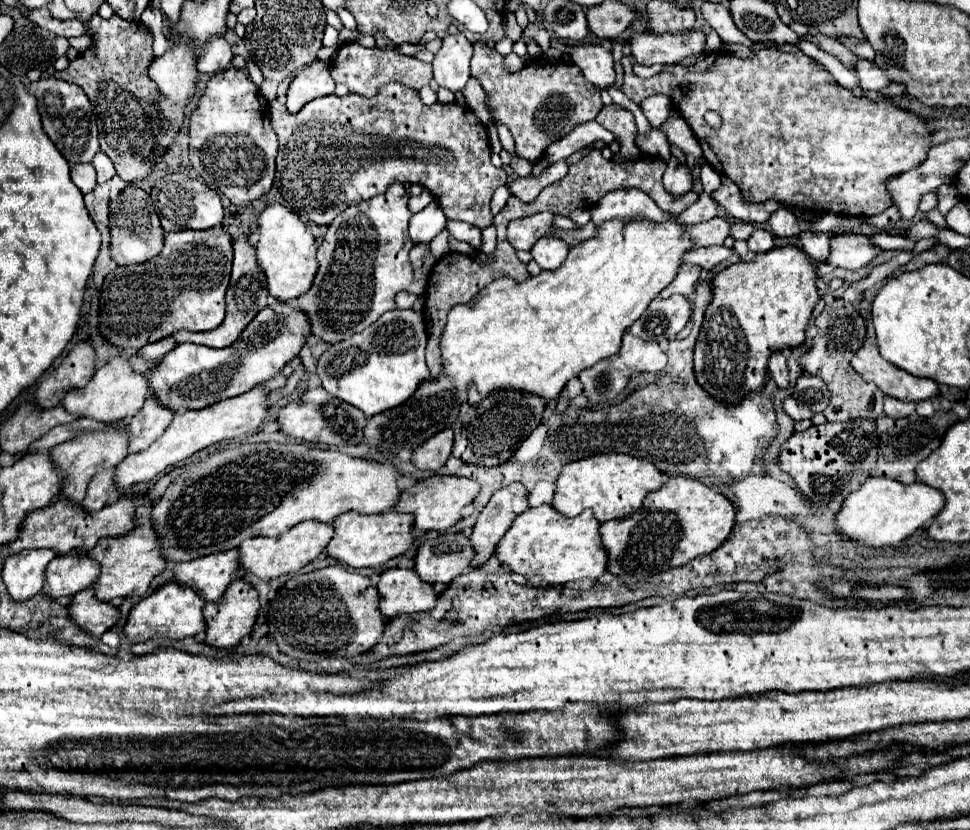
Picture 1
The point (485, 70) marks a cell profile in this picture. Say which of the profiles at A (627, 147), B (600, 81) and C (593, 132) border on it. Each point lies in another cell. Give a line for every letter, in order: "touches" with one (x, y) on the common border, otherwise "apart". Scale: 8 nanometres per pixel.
A: touches (598, 113)
B: touches (577, 67)
C: touches (566, 135)

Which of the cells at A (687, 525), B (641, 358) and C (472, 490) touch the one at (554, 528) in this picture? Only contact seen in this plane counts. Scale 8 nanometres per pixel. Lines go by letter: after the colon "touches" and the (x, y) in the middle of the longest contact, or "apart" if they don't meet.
A: touches (603, 546)
B: apart
C: apart

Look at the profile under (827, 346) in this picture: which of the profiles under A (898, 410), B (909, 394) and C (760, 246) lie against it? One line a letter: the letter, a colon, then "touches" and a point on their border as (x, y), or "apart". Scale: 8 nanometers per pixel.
A: touches (882, 405)
B: touches (855, 354)
C: apart

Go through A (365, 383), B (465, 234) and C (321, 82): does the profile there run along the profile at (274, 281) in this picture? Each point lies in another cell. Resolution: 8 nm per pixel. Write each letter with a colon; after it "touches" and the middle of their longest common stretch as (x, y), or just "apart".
A: apart
B: apart
C: apart

